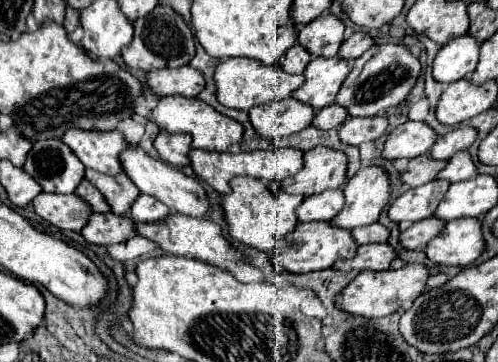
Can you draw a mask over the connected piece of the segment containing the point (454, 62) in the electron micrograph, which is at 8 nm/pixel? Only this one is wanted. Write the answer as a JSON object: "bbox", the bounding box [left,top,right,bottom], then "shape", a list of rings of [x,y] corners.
{"bbox":[432,33,480,83],"shape":[[[470,33],[454,37],[442,47],[434,59],[432,77],[440,83],[454,83],[474,71],[480,57],[480,41]]]}

